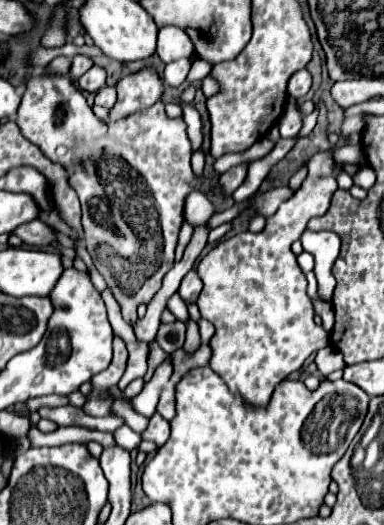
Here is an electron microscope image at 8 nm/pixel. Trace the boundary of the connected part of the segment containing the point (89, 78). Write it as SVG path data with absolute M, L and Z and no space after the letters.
M92 65L80 79L78 79L78 87L82 91L88 91L88 93L96 93L100 91L102 87L106 85L106 71L98 65Z

